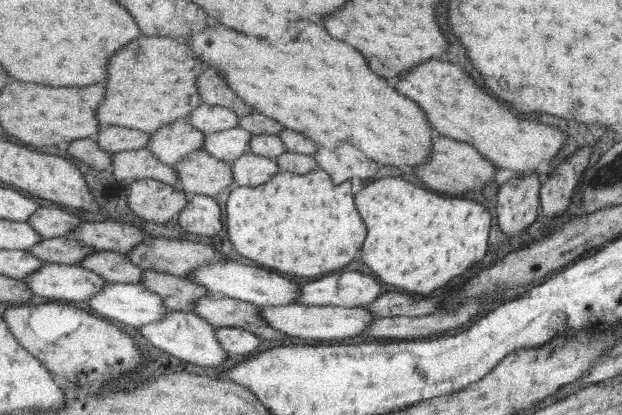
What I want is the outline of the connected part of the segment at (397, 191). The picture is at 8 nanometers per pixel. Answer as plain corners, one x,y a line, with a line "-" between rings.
385,177
372,181
372,183
362,188
358,194
355,195
355,203
358,204
357,209
359,213
364,216
364,222
367,222
368,226
368,242
364,244
364,250
362,250
361,260
364,260
364,264
368,266
372,274
378,277
380,281
386,284
391,284
395,289
401,292
408,292
409,294
416,294
417,296
430,296
432,292
440,290
440,288
446,288
454,278
458,276
464,278
468,274
472,274
475,271
476,266
484,261
488,252
488,236
490,236
490,230
492,230
492,214
474,200
466,198
460,198
460,196
452,196
450,194
439,193
436,190
426,188
420,188
414,186
410,182
403,180
402,177

